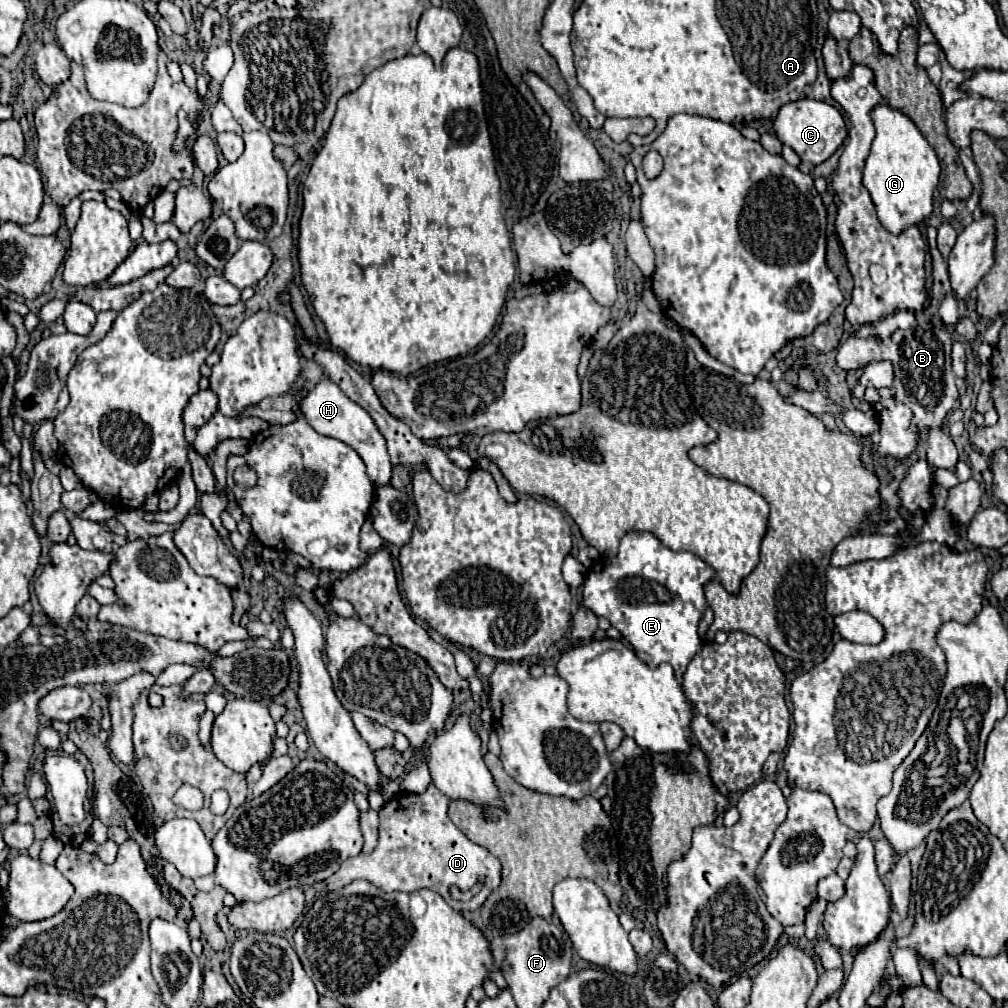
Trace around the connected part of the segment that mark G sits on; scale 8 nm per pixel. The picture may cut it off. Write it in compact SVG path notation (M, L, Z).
M880 104L872 110L872 120L876 126L876 138L866 160L866 190L872 196L880 224L888 232L900 234L902 230L930 218L940 162L922 132L906 114L888 104Z

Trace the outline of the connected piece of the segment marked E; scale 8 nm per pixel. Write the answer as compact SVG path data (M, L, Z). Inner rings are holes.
M628 532L622 542L620 550L612 558L600 558L584 582L584 606L588 606L596 616L604 616L620 634L632 644L636 656L656 668L662 662L672 664L676 678L682 678L688 662L694 654L702 650L702 640L698 636L698 620L706 610L704 598L704 582L716 578L714 568L710 568L704 560L700 560L692 552L674 552L664 546L654 534L650 532Z

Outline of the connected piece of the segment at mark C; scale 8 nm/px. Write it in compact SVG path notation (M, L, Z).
M802 98L796 102L784 104L774 120L774 132L782 144L790 146L802 158L802 162L810 162L814 166L828 160L848 134L840 110L834 108L832 104L826 104L814 98Z

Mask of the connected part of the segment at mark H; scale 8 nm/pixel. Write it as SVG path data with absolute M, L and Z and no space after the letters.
M320 380L314 388L310 388L306 392L306 396L302 396L300 404L300 414L310 422L310 426L324 436L332 436L336 440L342 440L344 444L352 446L360 458L364 460L366 468L368 468L368 476L376 486L386 486L392 474L392 464L388 458L388 450L386 450L386 442L382 438L382 434L378 432L374 420L370 418L370 414L358 406L356 402L352 402L340 388L338 384L326 380Z

